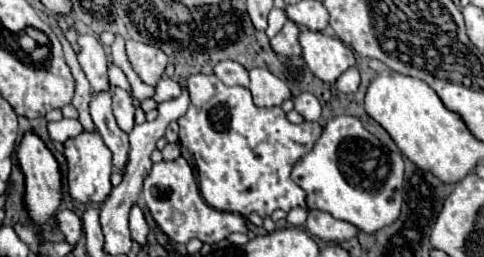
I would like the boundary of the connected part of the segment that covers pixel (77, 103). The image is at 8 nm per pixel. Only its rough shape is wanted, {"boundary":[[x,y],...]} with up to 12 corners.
{"boundary":[[62,32],[65,61],[75,80],[73,106],[79,122],[93,132],[89,100],[93,90],[70,43]]}

